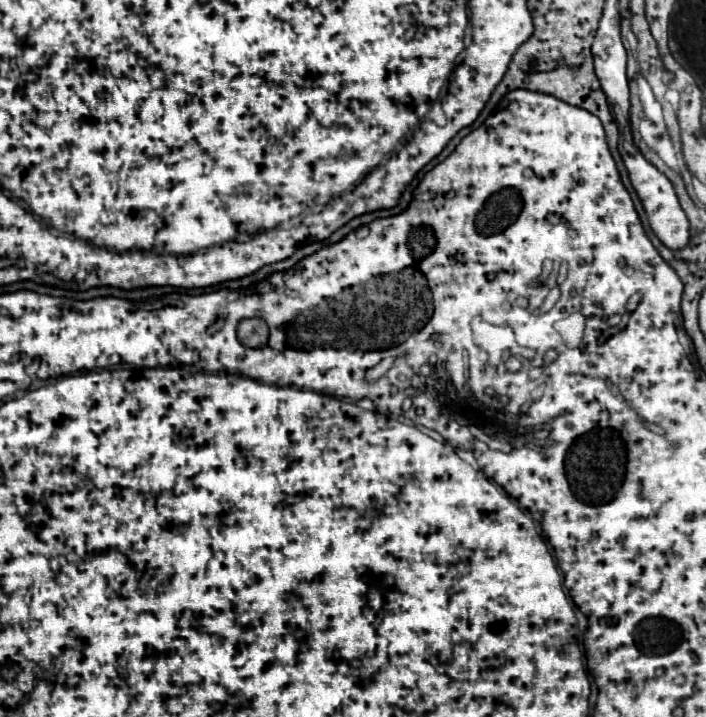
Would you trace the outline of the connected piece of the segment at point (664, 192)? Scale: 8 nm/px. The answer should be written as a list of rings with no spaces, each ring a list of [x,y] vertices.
[[[619,144],[619,154],[625,162],[625,168],[629,170],[631,184],[643,202],[643,208],[647,212],[647,218],[649,218],[649,224],[651,224],[651,230],[655,232],[655,236],[667,248],[673,248],[673,250],[685,248],[685,244],[689,244],[689,220],[679,204],[679,198],[677,198],[669,178],[663,172],[659,172],[651,162],[647,162],[635,144]]]

